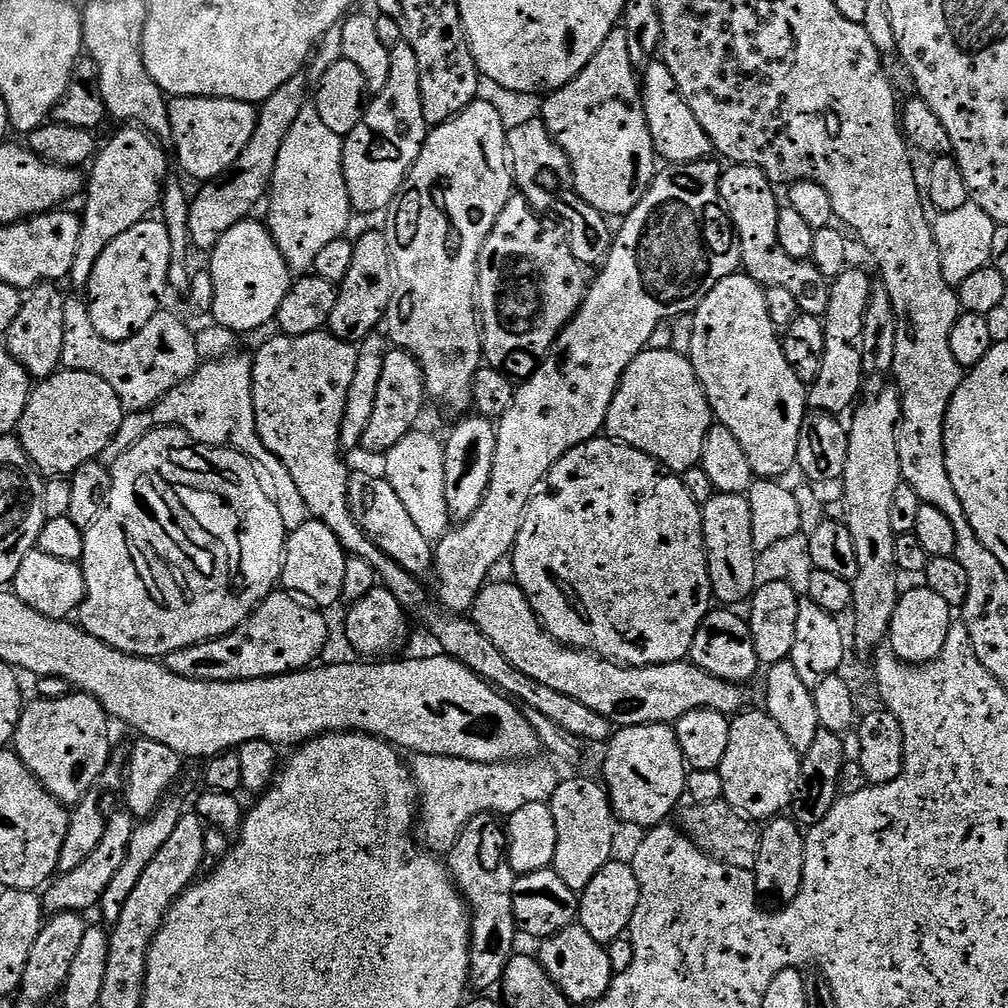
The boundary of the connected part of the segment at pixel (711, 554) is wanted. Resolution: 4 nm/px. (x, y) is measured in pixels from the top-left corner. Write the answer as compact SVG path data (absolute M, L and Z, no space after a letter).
M717 492L702 506L704 523L704 546L707 552L709 578L712 594L724 606L740 606L756 591L755 578L757 550L750 526L750 502L747 495Z

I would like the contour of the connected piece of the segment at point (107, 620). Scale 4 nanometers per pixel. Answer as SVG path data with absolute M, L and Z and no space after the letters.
M157 426L147 432L133 448L125 450L115 464L111 465L110 471L112 489L108 495L108 504L100 517L84 533L82 567L84 590L90 597L90 602L80 605L78 624L94 638L106 642L111 648L117 648L128 656L166 658L183 648L227 636L238 625L244 623L280 584L280 575L284 569L284 547L288 545L290 534L286 526L282 526L282 514L278 514L273 493L264 489L265 481L257 465L244 453L236 451L235 448L212 448L209 444L200 444L193 436L175 426Z

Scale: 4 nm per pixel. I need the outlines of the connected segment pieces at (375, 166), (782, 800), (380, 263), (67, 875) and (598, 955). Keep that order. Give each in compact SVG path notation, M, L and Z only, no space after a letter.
M400 39L393 48L388 49L390 54L390 78L381 92L371 97L370 103L365 107L362 122L354 126L349 136L344 137L344 177L346 190L350 194L350 202L357 213L380 212L392 207L396 195L404 180L408 177L409 170L420 157L422 146L426 142L430 131L422 118L422 94L420 93L420 71L418 70L418 57L410 45Z
M767 711L739 713L730 723L730 746L726 746L726 758L722 758L718 769L722 778L722 790L724 791L723 803L743 812L745 816L756 822L764 822L769 818L775 818L785 811L796 799L796 793L800 791L800 765L801 753L790 746L786 734L778 727L778 722L768 716Z
M383 231L364 232L354 240L354 258L346 278L338 286L334 314L330 314L327 331L340 340L356 346L373 335L385 323L388 307L396 289L390 242Z
M113 811L106 821L104 837L100 839L98 846L90 854L90 858L86 858L86 862L82 862L82 866L74 866L74 870L60 872L43 889L42 903L45 913L79 912L84 914L87 913L87 908L95 909L99 905L106 886L110 886L110 881L114 879L114 874L118 874L122 862L126 862L126 850L130 850L130 838L134 834L136 826L137 821L131 812Z
M578 922L566 926L560 933L545 939L539 946L541 946L540 952L538 951L540 964L548 977L559 986L564 997L574 1006L595 1005L596 1001L606 994L606 990L610 990L614 973L610 966L607 947L590 938L589 931Z

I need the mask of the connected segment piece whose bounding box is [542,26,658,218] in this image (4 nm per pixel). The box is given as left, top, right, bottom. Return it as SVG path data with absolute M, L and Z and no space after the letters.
M623 27L613 28L588 65L569 84L547 93L545 100L548 101L544 104L542 119L548 133L570 162L574 191L606 217L627 216L634 206L638 206L638 202L642 202L646 190L652 184L652 178L658 171L658 157L642 106L638 68L630 58L630 42L626 42Z

